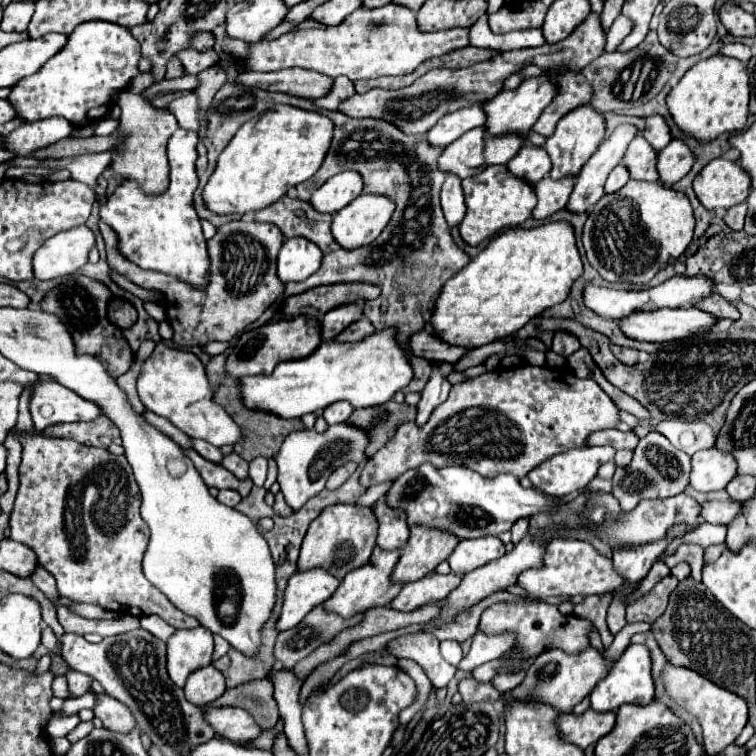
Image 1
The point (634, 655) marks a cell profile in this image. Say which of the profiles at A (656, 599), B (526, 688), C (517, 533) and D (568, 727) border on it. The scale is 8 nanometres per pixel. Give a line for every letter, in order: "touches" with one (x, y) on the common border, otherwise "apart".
A: apart
B: touches (602, 679)
C: apart
D: touches (602, 712)

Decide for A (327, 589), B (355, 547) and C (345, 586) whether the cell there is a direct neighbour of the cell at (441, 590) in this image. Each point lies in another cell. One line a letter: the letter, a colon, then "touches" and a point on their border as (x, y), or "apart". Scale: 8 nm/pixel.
A: apart
B: apart
C: touches (396, 595)

